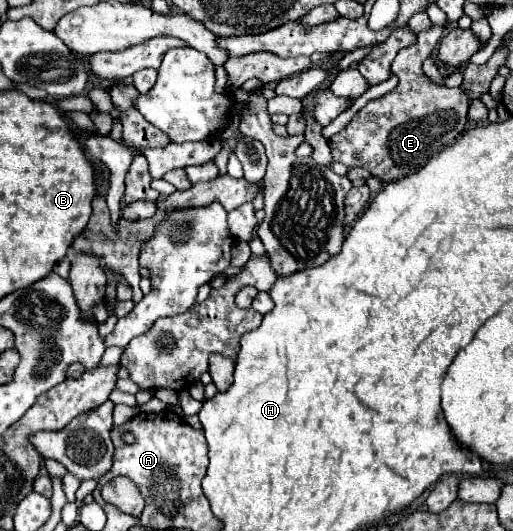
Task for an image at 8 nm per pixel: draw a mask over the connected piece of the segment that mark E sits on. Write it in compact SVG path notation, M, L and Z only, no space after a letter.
M432 27L430 31L424 31L416 37L416 45L398 51L396 59L392 61L392 71L400 79L398 87L384 97L370 101L354 115L344 131L330 139L334 161L344 163L346 167L366 167L372 175L380 177L384 183L390 183L414 173L420 169L420 165L440 153L440 149L452 145L462 135L468 123L468 93L464 93L462 85L434 85L422 71L422 63L438 45L442 31L442 27Z

